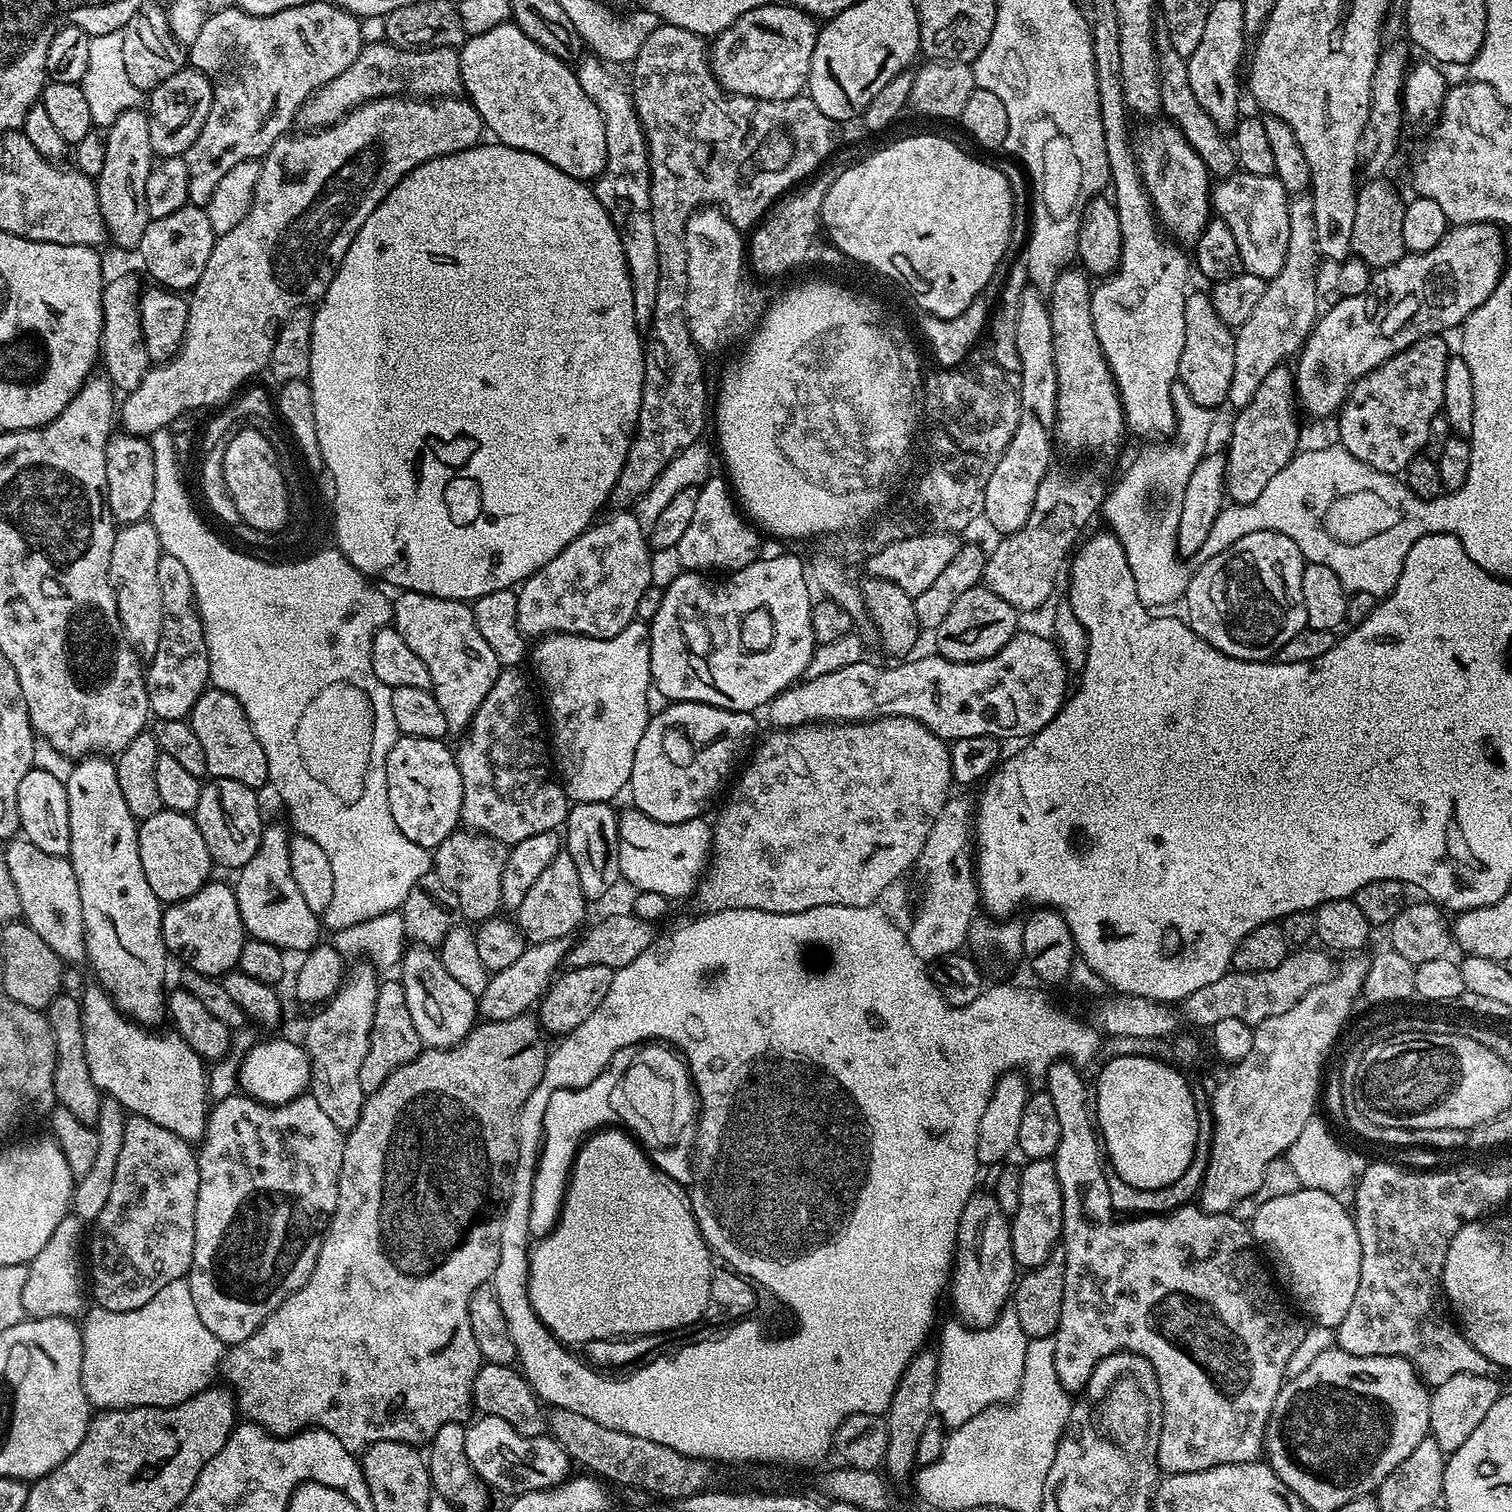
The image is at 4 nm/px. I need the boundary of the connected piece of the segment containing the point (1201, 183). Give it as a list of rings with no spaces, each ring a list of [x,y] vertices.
[[[1156,122],[1145,123],[1148,124],[1145,128],[1140,128],[1137,132],[1135,129],[1134,132],[1134,147],[1136,150],[1136,161],[1140,163],[1140,177],[1146,186],[1149,198],[1152,200],[1152,207],[1156,210],[1156,218],[1162,225],[1163,231],[1167,233],[1173,241],[1185,242],[1184,240],[1188,240],[1188,242],[1194,242],[1202,234],[1202,230],[1208,225],[1210,219],[1210,183],[1208,184],[1208,180],[1210,181],[1210,173],[1208,167],[1204,162],[1202,162],[1202,158],[1198,158],[1198,154],[1194,150],[1194,146],[1190,146],[1190,142],[1186,142],[1186,138],[1175,124],[1171,122],[1163,122],[1164,124],[1152,123]]]

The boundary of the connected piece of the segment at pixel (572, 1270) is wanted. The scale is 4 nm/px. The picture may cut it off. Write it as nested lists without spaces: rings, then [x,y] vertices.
[[[600,1136],[600,1140],[592,1140],[592,1144],[584,1148],[584,1156],[580,1156],[580,1168],[576,1168],[576,1184],[572,1184],[572,1200],[568,1200],[568,1212],[560,1212],[555,1228],[533,1247],[529,1255],[528,1293],[531,1308],[538,1314],[539,1320],[548,1329],[556,1324],[556,1328],[551,1331],[553,1336],[568,1336],[568,1344],[653,1336],[655,1332],[675,1332],[680,1328],[688,1328],[704,1319],[712,1304],[713,1267],[714,1253],[704,1252],[704,1244],[700,1244],[700,1236],[696,1236],[696,1224],[692,1224],[687,1205],[684,1205],[683,1197],[678,1196],[676,1184],[672,1184],[672,1175],[652,1172],[652,1168],[648,1168],[648,1162],[640,1160],[640,1152],[636,1152],[636,1148],[628,1144],[628,1140],[620,1140],[620,1136]]]

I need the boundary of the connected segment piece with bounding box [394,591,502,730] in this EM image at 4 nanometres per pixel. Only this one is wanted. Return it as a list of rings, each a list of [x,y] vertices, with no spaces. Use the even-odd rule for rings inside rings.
[[[401,591],[397,596],[400,597],[394,600],[396,632],[402,634],[406,646],[426,662],[426,670],[430,670],[432,679],[430,690],[434,698],[438,698],[442,714],[446,714],[449,729],[467,729],[478,706],[482,706],[486,694],[490,694],[490,686],[494,686],[502,665],[494,650],[490,650],[486,638],[482,638],[472,609],[465,601],[427,596],[425,592]]]

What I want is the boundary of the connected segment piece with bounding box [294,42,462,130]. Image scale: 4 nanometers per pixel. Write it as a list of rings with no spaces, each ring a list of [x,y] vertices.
[[[387,42],[365,43],[354,62],[338,78],[326,82],[298,110],[294,121],[300,130],[327,128],[372,100],[411,94],[416,98],[456,96],[461,91],[460,54],[455,48],[399,48]]]

